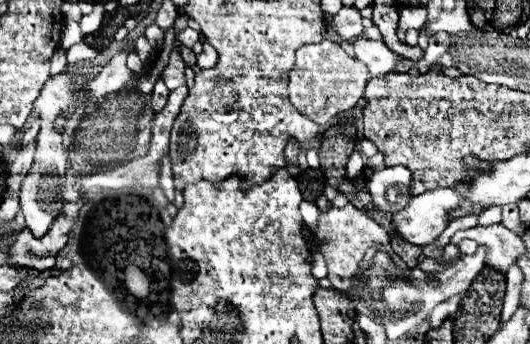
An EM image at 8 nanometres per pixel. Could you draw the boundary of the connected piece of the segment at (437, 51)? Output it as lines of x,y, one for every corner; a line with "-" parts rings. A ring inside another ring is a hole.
437,32
435,36
429,38
429,48
425,50
423,58
413,62
413,68
419,70
419,74
427,74
427,70
431,70
431,66
437,64
437,60
447,52
447,48
449,48
449,34

